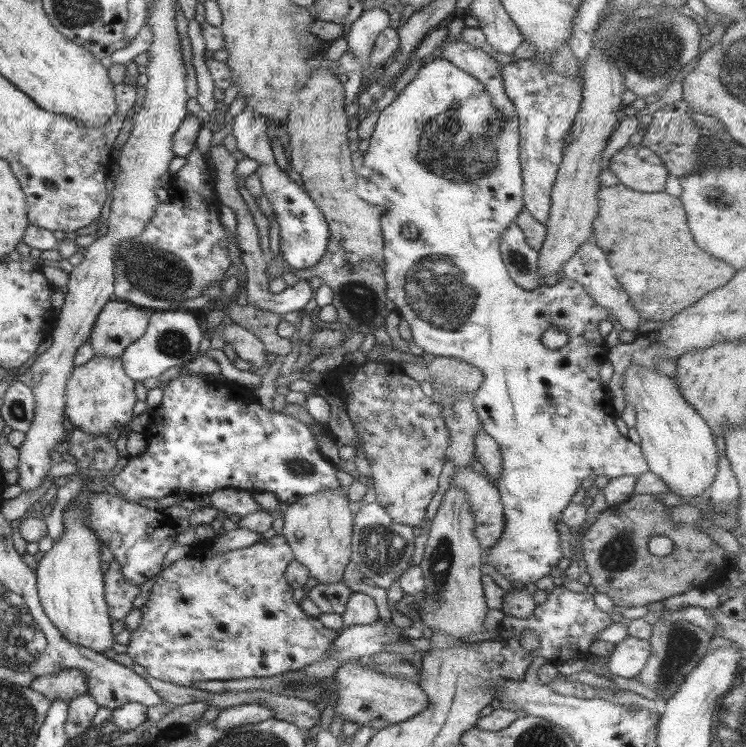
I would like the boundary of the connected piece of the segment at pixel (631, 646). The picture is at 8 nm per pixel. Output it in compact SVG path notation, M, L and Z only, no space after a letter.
M626 637L616 644L608 657L607 666L612 674L622 678L634 678L640 674L650 656L650 641Z

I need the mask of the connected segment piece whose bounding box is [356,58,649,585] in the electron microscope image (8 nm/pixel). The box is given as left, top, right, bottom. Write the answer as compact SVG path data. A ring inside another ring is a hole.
M436 58L423 65L414 80L400 92L393 103L380 111L376 130L370 138L370 147L363 154L362 167L358 168L356 190L359 198L366 203L386 208L386 213L380 217L382 237L384 237L386 297L391 307L411 326L413 342L425 353L433 354L435 357L462 359L476 366L484 374L484 381L473 395L473 400L480 422L482 422L482 429L498 443L503 456L503 468L495 486L499 491L505 519L502 537L492 548L484 551L484 564L490 564L498 574L502 574L513 585L536 582L539 578L548 576L557 567L558 561L563 558L560 534L556 525L561 521L562 512L571 504L572 497L579 490L583 480L592 475L597 477L604 475L610 479L620 476L638 478L649 472L648 462L644 458L641 446L622 435L614 424L616 414L612 400L606 388L600 383L598 371L600 366L608 360L609 348L598 331L598 323L611 316L610 310L596 304L584 286L570 278L564 277L554 286L542 284L539 289L531 291L520 288L510 278L506 265L502 261L502 253L500 253L500 236L512 222L515 222L520 211L525 208L519 153L519 118L517 116L510 118L502 114L498 108L494 108L492 96L486 90L486 86L448 60ZM408 222L422 228L416 240L402 236L402 227ZM552 327L562 327L568 333L568 344L558 350L548 350L542 344L542 333Z

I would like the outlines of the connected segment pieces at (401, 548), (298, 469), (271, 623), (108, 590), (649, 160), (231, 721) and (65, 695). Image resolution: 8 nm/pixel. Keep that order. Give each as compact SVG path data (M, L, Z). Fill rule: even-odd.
M377 502L361 506L354 518L351 560L356 562L364 579L370 579L376 586L387 589L412 567L417 538L414 536L414 530L406 524L394 523Z
M182 370L180 376L171 380L163 387L162 403L154 409L151 414L150 424L147 426L144 435L147 438L147 450L142 454L128 457L126 467L117 476L111 479L110 484L115 489L122 492L130 502L138 499L161 499L168 496L174 496L177 492L186 492L190 497L197 495L210 495L214 491L222 489L239 489L240 491L251 491L252 493L271 492L278 501L285 507L295 504L299 499L315 494L315 492L334 491L342 488L337 478L337 466L331 463L318 450L317 439L310 427L289 414L278 413L266 410L255 398L254 390L248 390L247 387L240 386L232 382L207 381L203 376L192 374Z
M274 536L270 540L259 541L253 546L232 550L231 552L219 552L215 554L211 548L212 537L206 542L194 546L193 552L184 559L172 563L170 567L164 566L156 575L156 583L151 588L150 595L146 604L142 606L141 622L136 630L131 631L130 642L127 644L126 653L134 664L144 666L148 675L161 681L168 681L178 686L190 687L194 686L194 682L202 680L240 680L240 678L264 678L266 676L274 676L276 674L284 674L290 671L299 671L300 669L330 655L330 647L334 640L338 639L338 632L330 628L325 628L322 622L315 617L308 616L302 609L300 604L294 603L293 586L286 580L286 569L288 564L294 561L294 554L286 544L286 540L282 536Z
M114 560L104 573L105 600L112 621L123 619L134 609L132 603L140 594L140 587L134 587L124 576L121 566Z
M639 144L627 145L608 160L619 181L636 192L665 192L669 172L660 156Z
M244 704L222 709L213 722L214 728L227 730L234 728L234 726L256 724L268 720L270 717L275 717L275 713L270 708L260 706L260 704Z
M62 670L60 674L39 676L30 683L30 688L40 692L52 702L54 698L70 702L77 696L88 692L86 674L80 670Z

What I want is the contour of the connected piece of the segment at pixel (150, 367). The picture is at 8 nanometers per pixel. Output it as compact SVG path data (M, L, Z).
M189 310L156 311L150 317L144 335L124 349L121 358L125 373L135 382L142 382L159 377L172 366L185 366L198 357L198 347L204 334L196 316Z

